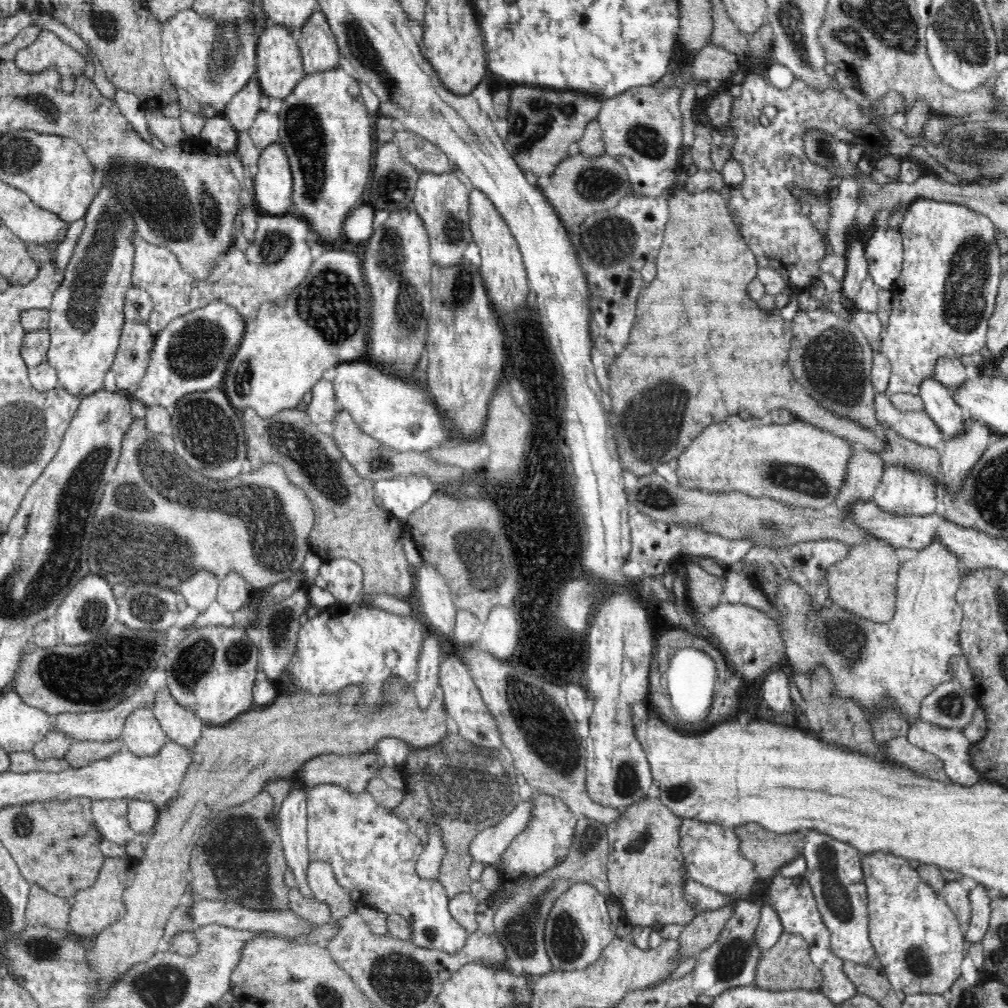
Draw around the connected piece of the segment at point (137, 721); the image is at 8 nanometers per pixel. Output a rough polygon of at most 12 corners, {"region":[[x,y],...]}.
{"region":[[150,707],[133,710],[126,750],[152,756],[169,741]]}

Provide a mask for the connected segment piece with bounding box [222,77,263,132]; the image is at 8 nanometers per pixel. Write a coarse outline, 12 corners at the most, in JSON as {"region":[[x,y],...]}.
{"region":[[252,78],[230,98],[222,116],[237,132],[260,113],[262,95]]}

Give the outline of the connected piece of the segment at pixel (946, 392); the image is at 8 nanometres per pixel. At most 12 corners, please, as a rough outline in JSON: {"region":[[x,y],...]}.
{"region":[[935,376],[919,398],[945,440],[964,436],[967,414]]}

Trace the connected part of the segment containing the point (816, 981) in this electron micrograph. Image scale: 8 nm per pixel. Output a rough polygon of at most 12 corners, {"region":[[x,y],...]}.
{"region":[[784,931],[757,964],[764,990],[821,988],[800,935]]}

